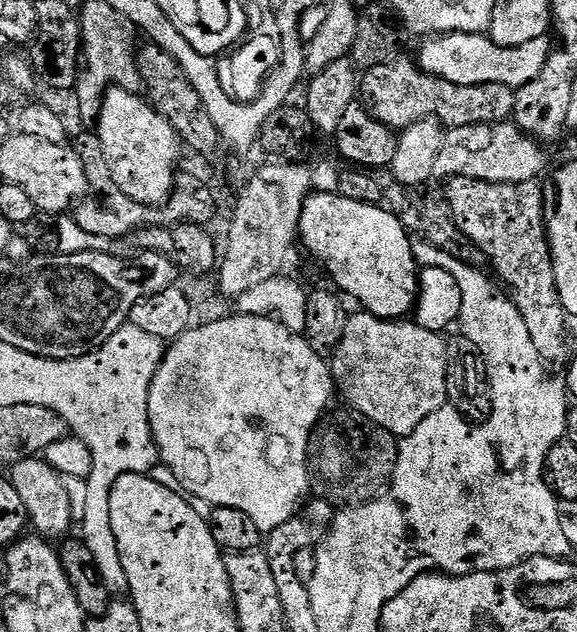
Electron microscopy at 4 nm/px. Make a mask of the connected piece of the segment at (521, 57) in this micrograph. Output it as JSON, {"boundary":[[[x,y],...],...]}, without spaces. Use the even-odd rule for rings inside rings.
{"boundary":[[[448,33],[430,37],[419,50],[417,64],[426,74],[461,87],[493,83],[516,90],[531,83],[544,70],[553,49],[551,41],[552,37],[547,35],[517,48],[505,48],[482,33]]]}

